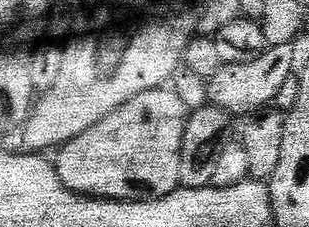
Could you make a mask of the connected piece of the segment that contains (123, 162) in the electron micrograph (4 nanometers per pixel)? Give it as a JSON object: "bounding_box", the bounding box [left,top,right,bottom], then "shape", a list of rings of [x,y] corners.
{"bounding_box":[55,88,188,201],"shape":[[[170,88],[145,91],[62,146],[55,170],[67,189],[84,197],[141,201],[169,195],[180,188],[181,147],[188,116],[187,105]]]}

